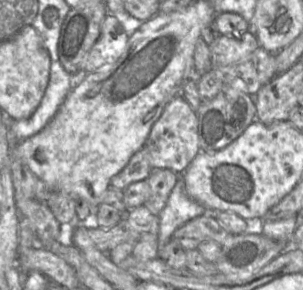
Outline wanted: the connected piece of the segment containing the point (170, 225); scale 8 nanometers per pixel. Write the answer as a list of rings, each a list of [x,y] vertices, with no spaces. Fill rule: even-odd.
[[[180,178],[159,214],[158,246],[163,247],[179,227],[206,213],[208,210],[187,194],[184,180]]]

